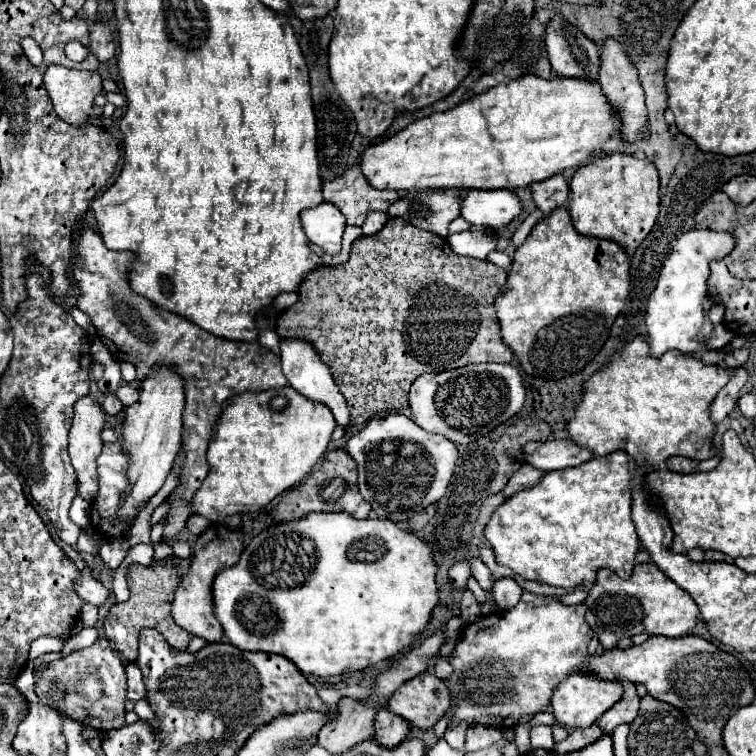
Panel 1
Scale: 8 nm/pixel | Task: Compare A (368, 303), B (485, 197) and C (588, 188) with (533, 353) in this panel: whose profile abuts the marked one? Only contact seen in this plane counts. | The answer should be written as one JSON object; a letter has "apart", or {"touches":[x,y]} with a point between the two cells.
{"A":{"touches":[499,320]},"B":"apart","C":{"touches":[595,236]}}

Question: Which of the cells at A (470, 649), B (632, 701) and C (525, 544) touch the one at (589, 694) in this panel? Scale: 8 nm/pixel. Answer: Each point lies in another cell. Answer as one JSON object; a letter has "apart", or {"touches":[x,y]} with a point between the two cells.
{"A":{"touches":[560,683]},"B":{"touches":[614,703]},"C":"apart"}

